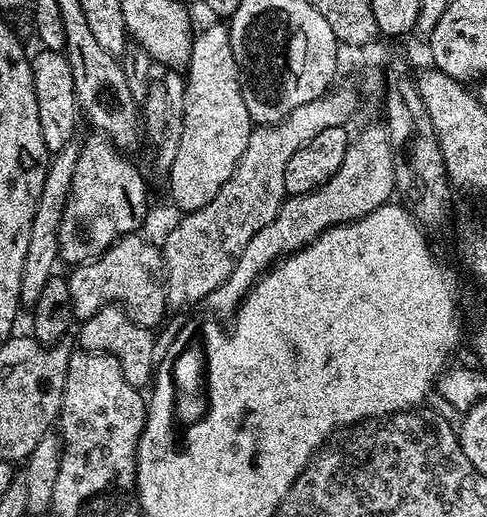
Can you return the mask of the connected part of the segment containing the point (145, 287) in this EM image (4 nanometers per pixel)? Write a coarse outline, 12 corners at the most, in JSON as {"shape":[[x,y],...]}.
{"shape":[[120,237],[68,273],[75,318],[121,305],[151,331],[165,319],[162,250]]}

